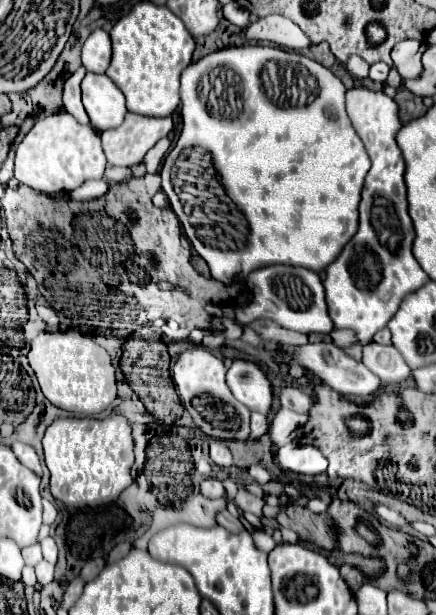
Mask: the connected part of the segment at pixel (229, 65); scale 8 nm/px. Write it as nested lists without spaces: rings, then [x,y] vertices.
[[[226,47],[190,63],[180,77],[182,131],[176,147],[164,159],[160,171],[162,191],[168,195],[170,207],[182,223],[182,205],[176,193],[172,193],[170,183],[172,161],[176,161],[180,149],[186,147],[200,145],[204,149],[212,149],[216,171],[220,173],[220,181],[224,181],[224,189],[228,189],[228,197],[232,197],[232,201],[240,205],[240,213],[248,217],[248,241],[200,241],[200,237],[196,237],[196,229],[192,229],[192,237],[188,237],[188,241],[206,261],[212,279],[224,285],[246,281],[252,271],[268,265],[298,265],[320,273],[340,255],[346,241],[352,239],[358,229],[360,191],[364,177],[370,171],[370,159],[346,115],[346,87],[330,69],[318,63],[318,75],[314,75],[318,91],[314,101],[304,107],[276,107],[262,89],[260,73],[266,61],[290,59],[294,59],[294,53],[276,47]]]

